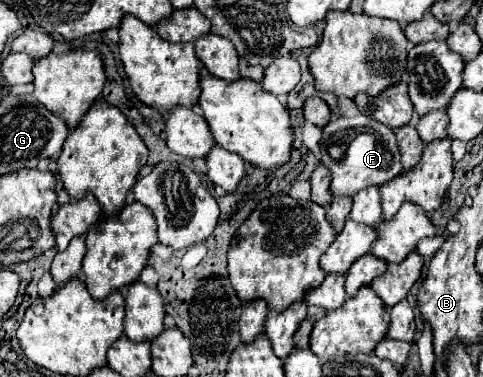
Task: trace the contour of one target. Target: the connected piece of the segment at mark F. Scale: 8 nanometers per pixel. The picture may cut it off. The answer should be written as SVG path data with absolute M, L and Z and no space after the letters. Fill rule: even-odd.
M336 116L322 128L320 162L330 170L330 190L338 196L354 196L368 186L380 186L402 172L396 136L370 116Z

